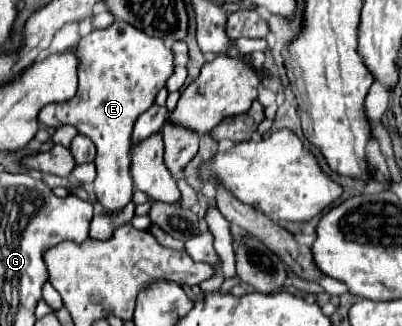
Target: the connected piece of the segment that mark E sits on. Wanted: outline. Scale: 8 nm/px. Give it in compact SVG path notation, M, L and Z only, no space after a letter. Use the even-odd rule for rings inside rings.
M117 20L109 28L93 30L89 36L81 38L77 54L81 64L79 90L75 98L61 104L47 104L39 112L39 122L47 128L69 124L93 140L97 146L97 178L93 182L93 190L99 204L103 204L107 212L115 212L133 196L133 178L129 174L129 136L133 134L133 124L137 116L155 102L157 92L173 74L173 52L165 48L161 38L147 36L131 24Z

